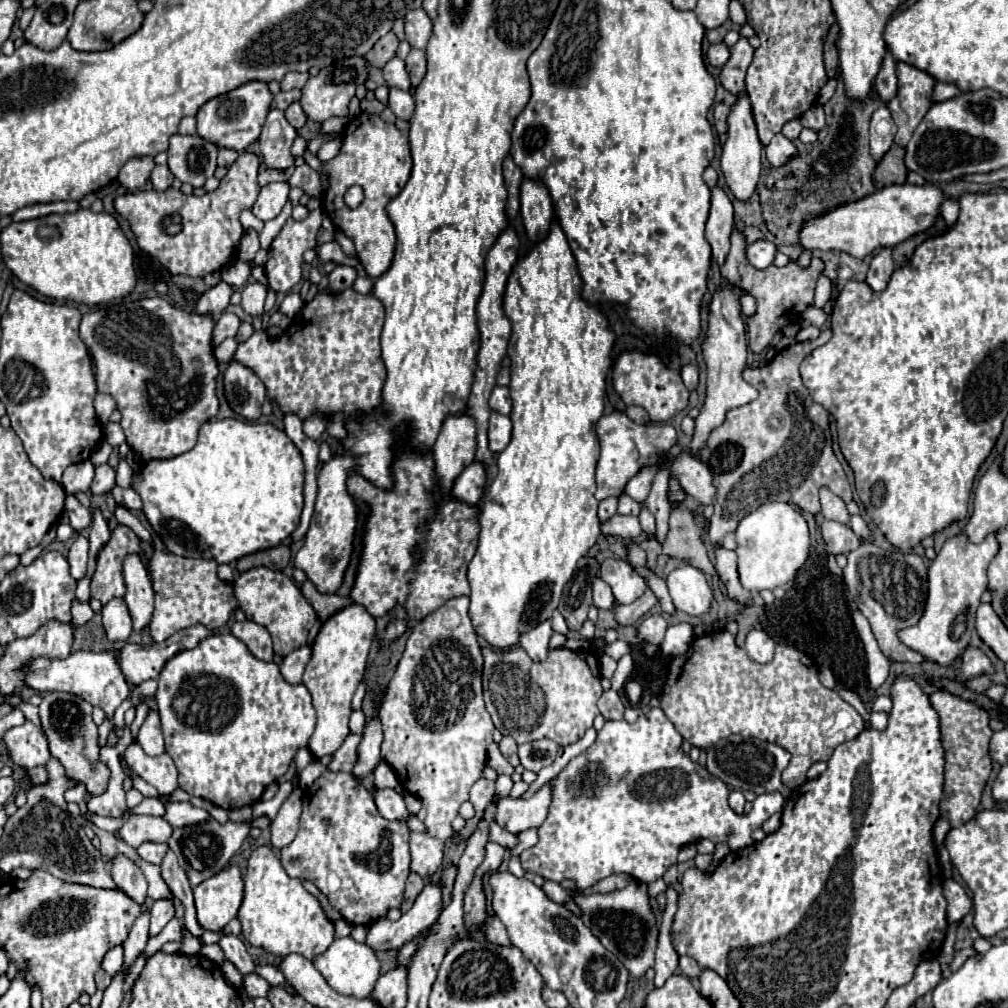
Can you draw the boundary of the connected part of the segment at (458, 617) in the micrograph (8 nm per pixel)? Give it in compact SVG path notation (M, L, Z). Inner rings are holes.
M453 598L415 626L395 676L387 686L383 704L379 706L379 720L383 722L383 758L397 772L401 786L415 794L423 804L417 818L425 824L425 832L411 832L409 842L411 872L421 878L429 878L441 870L445 842L453 836L451 822L459 814L459 806L469 800L469 790L479 780L487 764L487 746L493 740L493 722L483 702L481 670L483 656L469 618L469 598Z

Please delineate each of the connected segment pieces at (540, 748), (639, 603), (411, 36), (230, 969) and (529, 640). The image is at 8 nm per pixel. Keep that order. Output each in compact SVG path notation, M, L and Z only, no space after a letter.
M543 738L543 740L521 744L519 746L519 760L527 770L539 772L541 768L553 764L557 752L559 752L559 744L551 742L549 738Z
M647 586L643 596L639 596L635 602L631 602L627 606L619 606L613 612L615 612L615 618L619 624L635 624L639 618L643 618L653 608L653 604L657 604L657 598L655 598L655 594L651 594L651 588Z
M423 8L411 10L405 16L405 38L411 44L411 48L425 48L431 38L431 26L433 20L427 16Z
M223 962L223 974L225 974L225 980L231 984L231 986L235 986L235 988L239 988L241 986L241 982L243 982L243 976L239 974L239 970L235 970L235 966L231 966L231 962Z
M545 620L539 626L535 626L533 630L523 632L519 636L519 646L529 654L529 658L533 662L543 662L547 658L547 646L549 646L551 634L553 634L551 622Z

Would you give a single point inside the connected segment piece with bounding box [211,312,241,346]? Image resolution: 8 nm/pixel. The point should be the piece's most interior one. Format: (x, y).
(227, 325)

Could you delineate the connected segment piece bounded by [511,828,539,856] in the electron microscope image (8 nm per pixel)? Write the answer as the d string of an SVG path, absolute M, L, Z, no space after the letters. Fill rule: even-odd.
M537 828L525 830L523 834L519 834L519 844L517 844L517 846L511 850L511 854L519 856L523 850L527 850L527 848L535 846L535 844L537 844L537 840L539 840L539 836L537 836Z

